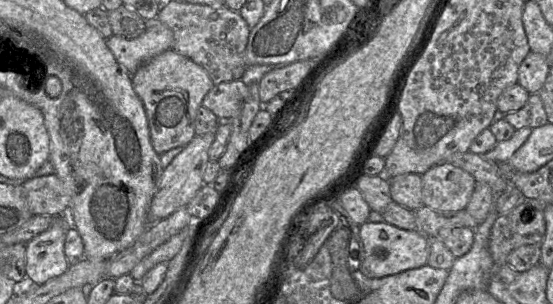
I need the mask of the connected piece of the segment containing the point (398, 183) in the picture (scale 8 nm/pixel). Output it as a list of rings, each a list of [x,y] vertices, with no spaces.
[[[416,173],[398,175],[389,180],[392,200],[409,210],[424,206],[422,199],[422,179]]]

